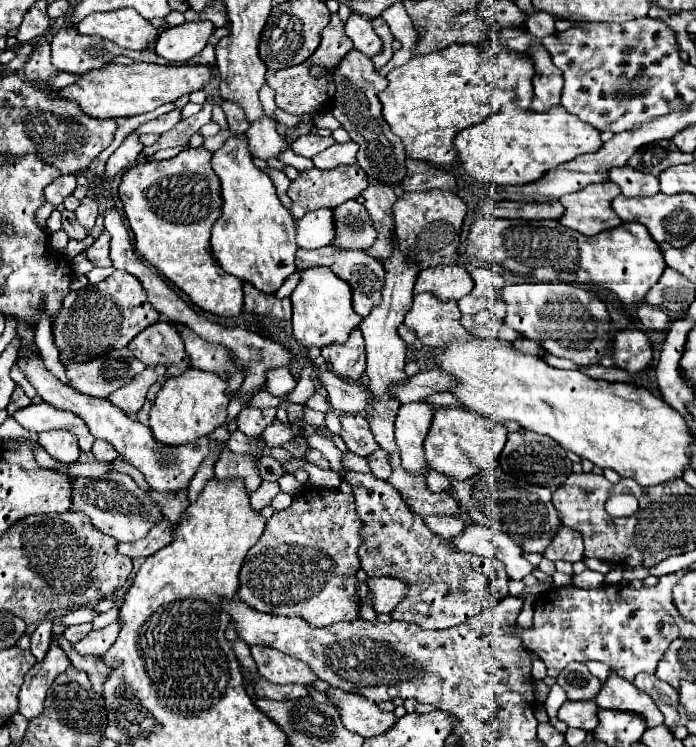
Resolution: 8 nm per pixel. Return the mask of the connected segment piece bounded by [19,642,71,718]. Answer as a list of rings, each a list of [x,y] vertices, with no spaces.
[[[53,642],[45,658],[25,674],[25,682],[19,692],[19,712],[25,718],[35,718],[35,714],[41,714],[47,688],[67,668],[71,668],[69,656],[63,652],[59,644]]]

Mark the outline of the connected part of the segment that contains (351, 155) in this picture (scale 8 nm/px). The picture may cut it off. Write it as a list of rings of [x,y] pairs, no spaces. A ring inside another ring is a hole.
[[[347,142],[347,144],[333,144],[331,148],[319,152],[313,158],[315,168],[319,170],[333,170],[341,164],[353,164],[355,162],[355,154],[357,154],[359,146],[355,142]]]

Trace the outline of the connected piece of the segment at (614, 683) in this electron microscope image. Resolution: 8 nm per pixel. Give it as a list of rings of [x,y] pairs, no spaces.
[[[611,670],[609,678],[603,682],[603,688],[597,694],[595,702],[599,708],[639,712],[647,720],[647,728],[663,724],[663,714],[651,700],[651,696],[639,690],[633,682],[621,678],[615,670]]]

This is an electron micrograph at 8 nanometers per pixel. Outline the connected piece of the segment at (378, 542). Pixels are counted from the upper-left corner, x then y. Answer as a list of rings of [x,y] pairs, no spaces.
[[[351,472],[345,480],[353,486],[357,514],[363,520],[363,544],[359,550],[361,568],[371,578],[393,576],[409,582],[405,602],[391,612],[393,620],[417,622],[421,628],[433,630],[451,628],[495,606],[507,596],[511,578],[497,558],[453,550],[449,540],[431,532],[419,516],[409,512],[399,492],[389,482],[359,472]]]

